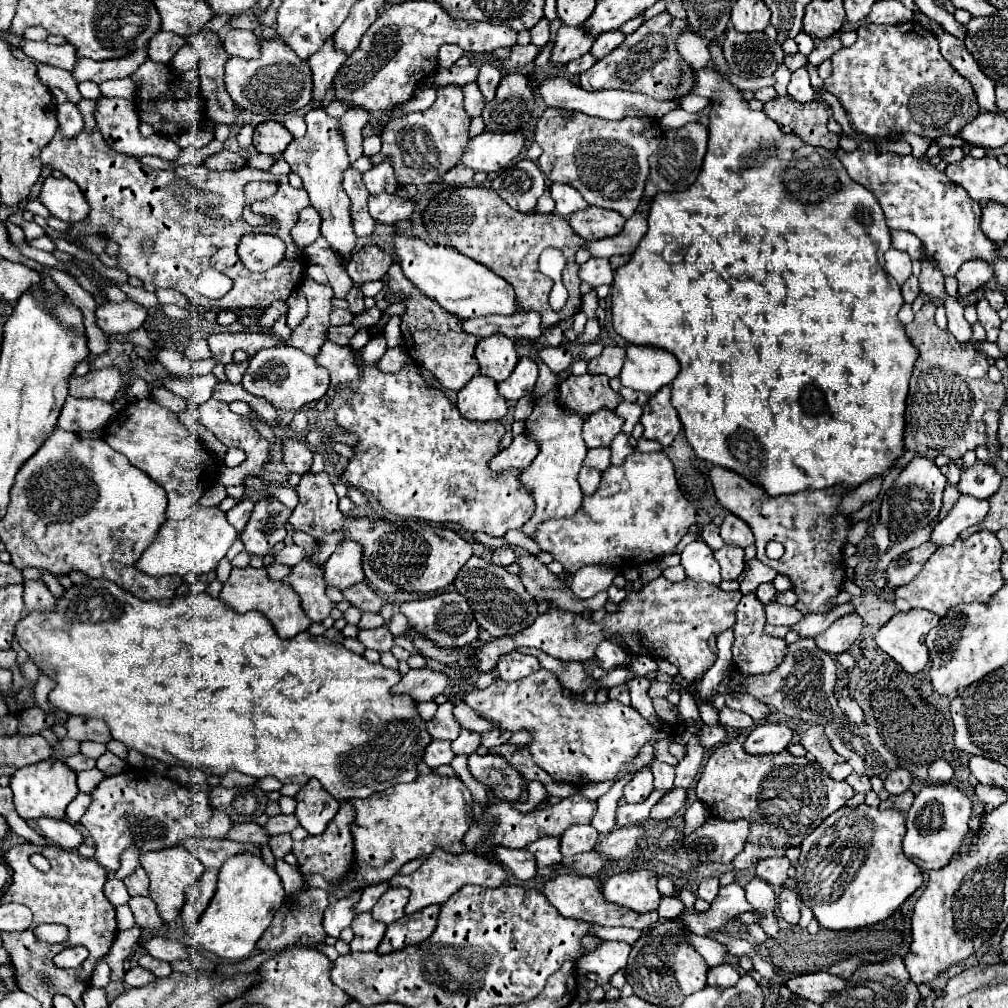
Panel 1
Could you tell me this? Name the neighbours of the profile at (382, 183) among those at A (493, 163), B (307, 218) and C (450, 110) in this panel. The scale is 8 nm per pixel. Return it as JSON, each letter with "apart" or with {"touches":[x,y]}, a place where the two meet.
{"A":"apart","B":"apart","C":{"touches":[391,167]}}

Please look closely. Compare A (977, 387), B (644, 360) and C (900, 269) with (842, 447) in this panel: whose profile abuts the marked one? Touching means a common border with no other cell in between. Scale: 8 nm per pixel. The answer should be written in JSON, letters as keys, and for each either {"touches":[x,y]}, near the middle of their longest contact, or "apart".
{"A":{"touches":[908,383]},"B":{"touches":[664,350]},"C":{"touches":[886,269]}}

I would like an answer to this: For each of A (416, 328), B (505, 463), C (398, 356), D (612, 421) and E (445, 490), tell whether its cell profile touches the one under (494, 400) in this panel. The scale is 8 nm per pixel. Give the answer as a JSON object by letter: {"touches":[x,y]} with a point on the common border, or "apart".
{"A":{"touches":[468,382]},"B":"apart","C":"apart","D":"apart","E":{"touches":[472,420]}}

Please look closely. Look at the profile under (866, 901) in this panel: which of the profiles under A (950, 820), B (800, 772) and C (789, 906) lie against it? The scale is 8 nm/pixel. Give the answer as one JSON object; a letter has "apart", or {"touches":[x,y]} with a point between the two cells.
{"A":{"touches":[902,847]},"B":{"touches":[821,822]},"C":{"touches":[799,895]}}

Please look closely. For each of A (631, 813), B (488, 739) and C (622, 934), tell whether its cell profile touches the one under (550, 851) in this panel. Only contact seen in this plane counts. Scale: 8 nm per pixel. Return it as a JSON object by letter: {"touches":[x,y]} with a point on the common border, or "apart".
{"A":"apart","B":"apart","C":"apart"}

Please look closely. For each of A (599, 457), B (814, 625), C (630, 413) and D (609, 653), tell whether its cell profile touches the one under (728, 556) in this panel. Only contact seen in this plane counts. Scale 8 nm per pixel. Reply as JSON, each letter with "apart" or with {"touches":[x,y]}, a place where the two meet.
{"A":"apart","B":"apart","C":"apart","D":"apart"}

